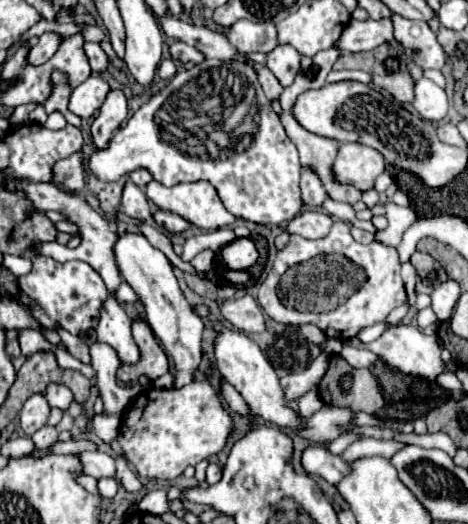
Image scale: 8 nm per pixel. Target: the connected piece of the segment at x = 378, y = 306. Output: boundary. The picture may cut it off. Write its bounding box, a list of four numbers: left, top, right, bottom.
[258,221,406,341]

